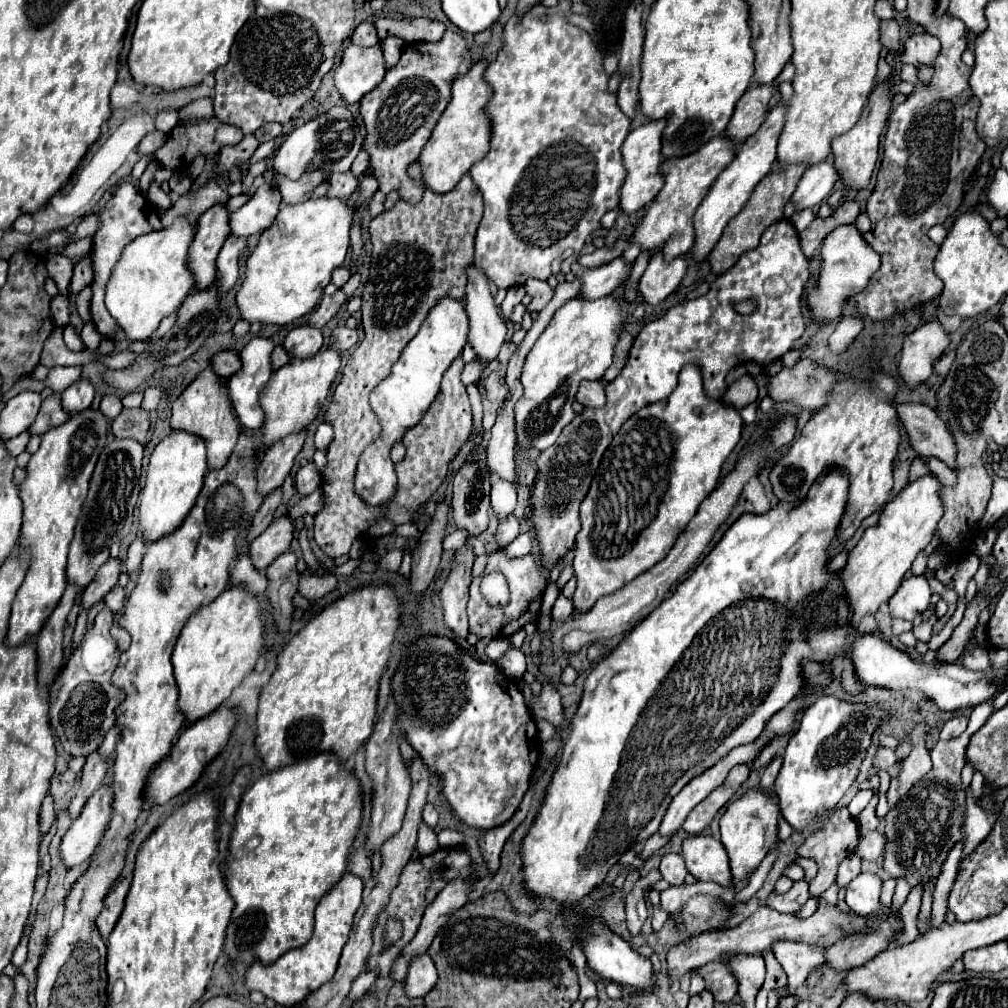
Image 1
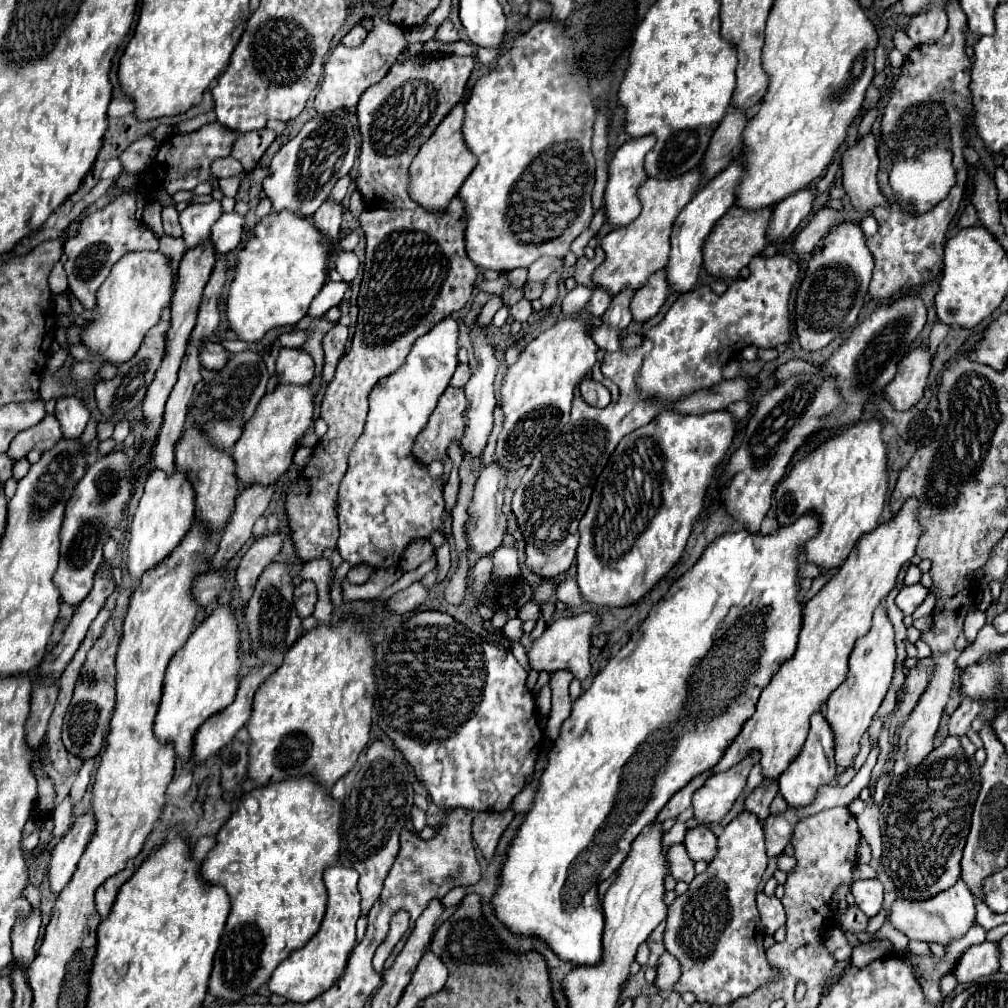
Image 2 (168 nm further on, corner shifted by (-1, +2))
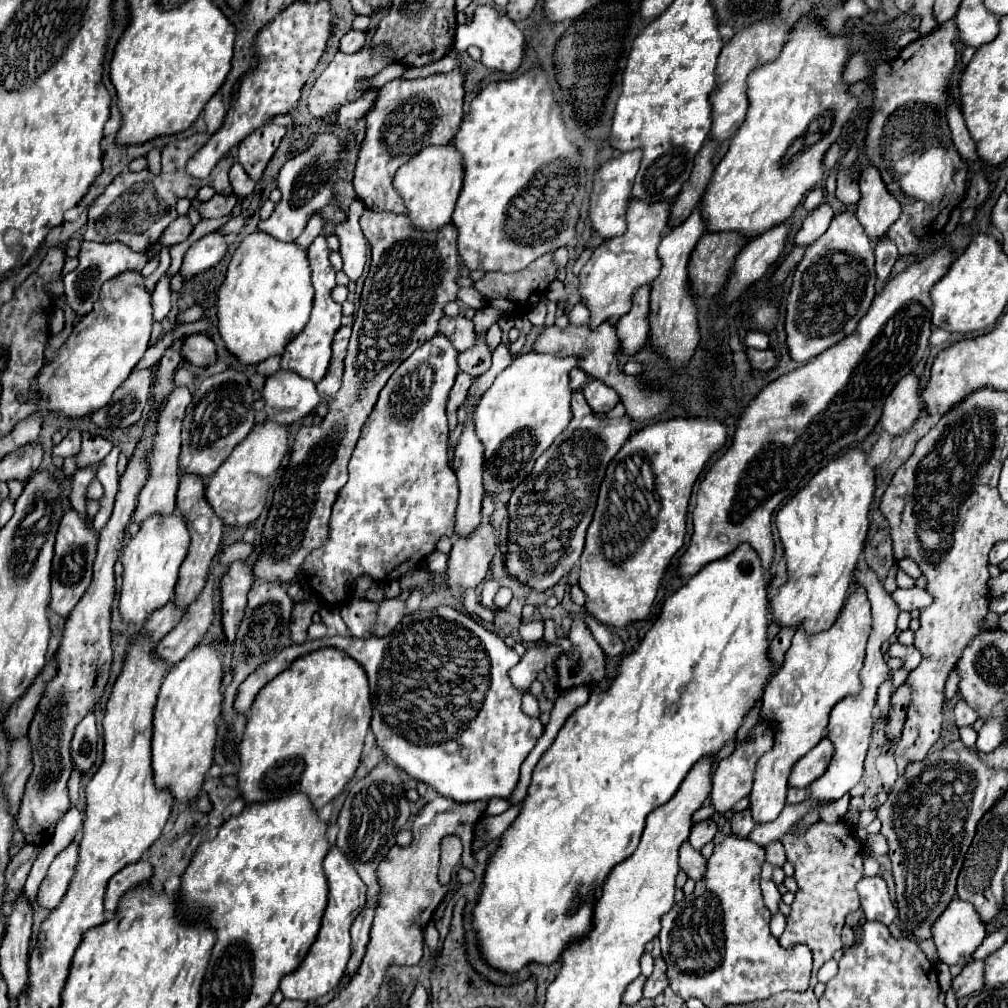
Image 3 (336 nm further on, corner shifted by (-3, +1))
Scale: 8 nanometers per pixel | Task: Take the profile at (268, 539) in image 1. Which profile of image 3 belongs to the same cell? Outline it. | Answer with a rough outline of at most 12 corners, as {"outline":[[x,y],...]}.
{"outline":[[246,560],[222,576],[222,624],[226,640],[238,634],[246,596],[254,582]]}

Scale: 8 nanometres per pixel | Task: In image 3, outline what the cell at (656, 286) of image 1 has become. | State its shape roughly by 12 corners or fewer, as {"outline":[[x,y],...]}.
{"outline":[[650,286],[634,294],[618,320],[620,346],[636,354],[650,332]]}

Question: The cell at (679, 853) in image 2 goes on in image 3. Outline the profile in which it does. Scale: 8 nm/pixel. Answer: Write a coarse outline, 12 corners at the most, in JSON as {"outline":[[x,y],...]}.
{"outline":[[688,840],[680,846],[680,868],[692,880],[700,880],[706,860]]}

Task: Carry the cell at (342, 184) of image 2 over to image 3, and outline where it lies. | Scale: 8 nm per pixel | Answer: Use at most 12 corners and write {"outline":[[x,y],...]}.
{"outline":[[320,212],[310,216],[306,230],[296,244],[308,248],[322,232],[324,216]]}

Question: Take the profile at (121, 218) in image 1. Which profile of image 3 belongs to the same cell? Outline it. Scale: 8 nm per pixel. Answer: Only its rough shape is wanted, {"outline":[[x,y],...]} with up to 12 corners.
{"outline":[[82,242],[78,266],[62,278],[66,300],[84,316],[106,280],[140,272],[144,252],[122,242]]}

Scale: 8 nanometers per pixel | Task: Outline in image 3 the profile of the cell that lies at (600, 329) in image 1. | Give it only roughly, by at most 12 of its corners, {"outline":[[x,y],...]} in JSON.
{"outline":[[526,352],[482,394],[484,490],[514,490],[570,424],[580,358]]}

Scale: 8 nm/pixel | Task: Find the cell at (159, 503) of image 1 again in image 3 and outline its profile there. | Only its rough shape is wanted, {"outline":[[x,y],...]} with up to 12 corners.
{"outline":[[154,514],[122,552],[118,610],[142,626],[172,598],[190,532]]}

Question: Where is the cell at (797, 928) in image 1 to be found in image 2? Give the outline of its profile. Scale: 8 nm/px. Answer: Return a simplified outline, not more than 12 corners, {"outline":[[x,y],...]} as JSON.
{"outline":[[670,953],[658,959],[656,987],[670,991],[680,977],[680,965]]}

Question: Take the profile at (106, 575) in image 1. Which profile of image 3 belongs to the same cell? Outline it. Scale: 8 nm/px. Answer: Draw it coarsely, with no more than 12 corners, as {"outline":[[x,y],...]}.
{"outline":[[52,658],[6,712],[10,738],[28,732],[38,702],[56,676]]}

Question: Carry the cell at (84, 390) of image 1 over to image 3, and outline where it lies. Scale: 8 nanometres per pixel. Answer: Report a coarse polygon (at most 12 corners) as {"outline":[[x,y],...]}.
{"outline":[[70,430],[54,454],[62,458],[80,452],[80,430]]}

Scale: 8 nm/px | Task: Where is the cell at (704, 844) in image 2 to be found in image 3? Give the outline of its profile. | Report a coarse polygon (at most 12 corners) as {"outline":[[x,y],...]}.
{"outline":[[714,820],[698,822],[688,842],[702,850],[716,836]]}

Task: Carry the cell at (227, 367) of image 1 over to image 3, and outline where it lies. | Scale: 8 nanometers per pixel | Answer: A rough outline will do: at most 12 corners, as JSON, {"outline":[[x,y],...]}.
{"outline":[[204,334],[186,338],[182,354],[192,366],[216,362],[214,342]]}

